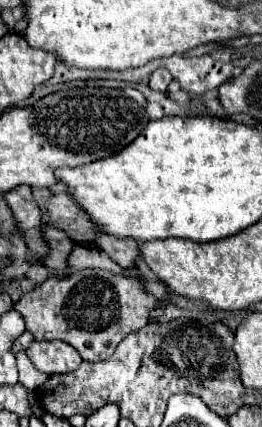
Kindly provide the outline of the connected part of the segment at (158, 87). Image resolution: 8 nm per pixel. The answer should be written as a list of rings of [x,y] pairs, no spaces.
[[[157,69],[149,79],[149,87],[155,91],[163,91],[163,93],[167,91],[169,83],[171,83],[171,73],[167,69]]]

